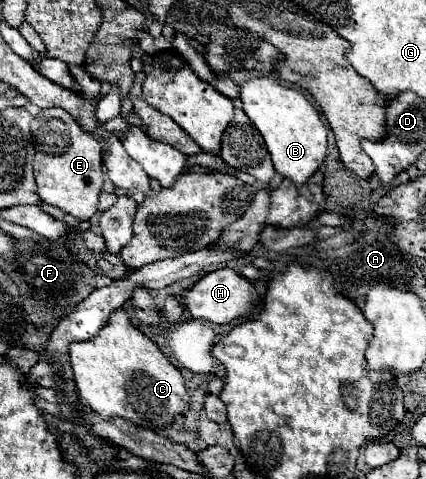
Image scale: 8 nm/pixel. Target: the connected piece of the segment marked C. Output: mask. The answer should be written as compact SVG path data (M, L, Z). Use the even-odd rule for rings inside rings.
M119 307L111 311L107 325L97 337L69 345L71 367L79 389L79 401L103 419L123 417L147 429L169 425L175 415L189 409L189 395L179 369L159 351L159 347L137 327L131 325L129 313Z

